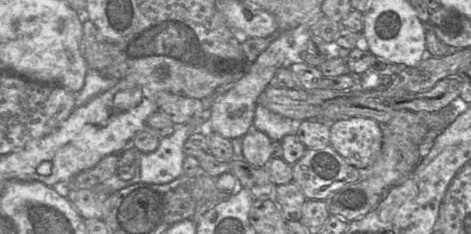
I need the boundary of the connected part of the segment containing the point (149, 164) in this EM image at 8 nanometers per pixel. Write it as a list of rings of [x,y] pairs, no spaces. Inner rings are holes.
[[[199,120],[176,125],[174,132],[160,139],[158,148],[150,153],[141,153],[140,179],[151,184],[167,184],[182,176],[184,143],[196,130],[202,130]]]

